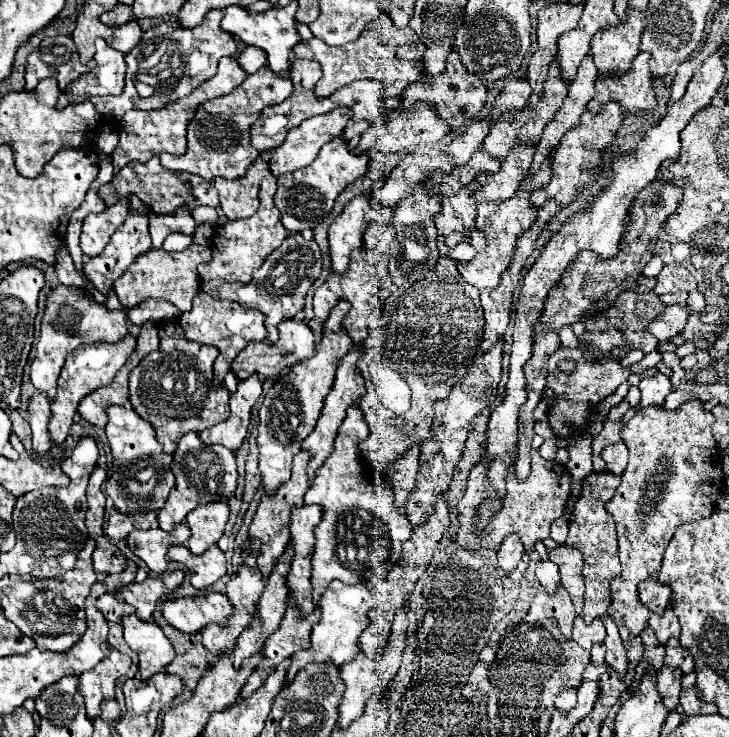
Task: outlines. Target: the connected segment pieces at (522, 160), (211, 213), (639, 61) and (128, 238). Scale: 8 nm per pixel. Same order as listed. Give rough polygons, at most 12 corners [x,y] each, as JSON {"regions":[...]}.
{"regions":[[[517,143],[499,173],[479,173],[475,201],[505,201],[529,175],[535,143]],[[200,206],[192,211],[195,224],[218,224],[213,207]],[[649,53],[623,75],[597,77],[589,111],[607,101],[625,113],[653,109]],[[131,211],[101,255],[83,267],[107,295],[113,281],[151,249],[149,217]]]}

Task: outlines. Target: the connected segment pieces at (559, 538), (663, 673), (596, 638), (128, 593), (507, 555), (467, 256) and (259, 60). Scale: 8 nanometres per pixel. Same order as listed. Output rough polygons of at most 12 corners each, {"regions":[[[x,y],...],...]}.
{"regions":[[[567,517],[551,525],[551,539],[563,545],[567,539]],[[663,665],[657,689],[667,711],[675,711],[681,693],[681,669]],[[575,619],[573,641],[591,649],[603,643],[605,627],[601,619],[589,625]],[[163,579],[123,585],[115,597],[149,621],[157,599],[169,589]],[[519,535],[505,537],[497,551],[499,567],[507,573],[517,567],[523,557]],[[469,239],[453,249],[439,245],[441,255],[455,261],[471,261],[477,251],[469,245]],[[245,47],[239,63],[251,75],[267,63],[259,47]]]}

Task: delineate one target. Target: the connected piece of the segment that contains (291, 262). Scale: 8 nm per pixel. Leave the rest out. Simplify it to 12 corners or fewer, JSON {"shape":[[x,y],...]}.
{"shape":[[291,233],[251,283],[209,281],[219,299],[267,315],[267,339],[303,309],[321,273],[315,239]]}

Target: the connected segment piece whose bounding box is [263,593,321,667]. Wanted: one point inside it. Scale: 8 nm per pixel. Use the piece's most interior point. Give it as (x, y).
(292, 635)

